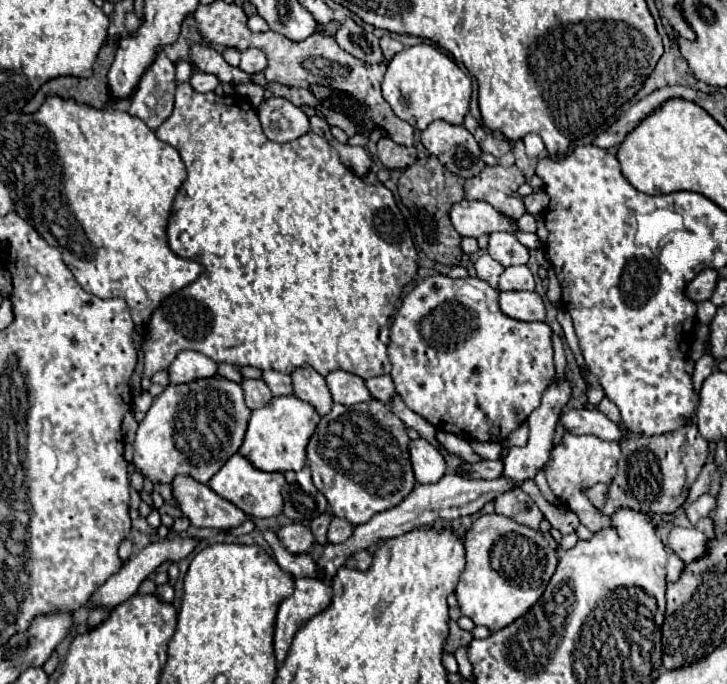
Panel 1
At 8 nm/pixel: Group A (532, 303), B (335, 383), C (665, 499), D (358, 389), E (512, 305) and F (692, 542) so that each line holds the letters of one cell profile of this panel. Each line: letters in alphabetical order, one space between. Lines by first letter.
A E
B D
C
F

